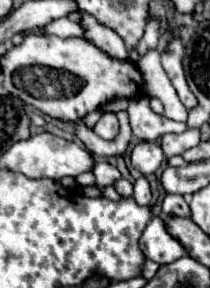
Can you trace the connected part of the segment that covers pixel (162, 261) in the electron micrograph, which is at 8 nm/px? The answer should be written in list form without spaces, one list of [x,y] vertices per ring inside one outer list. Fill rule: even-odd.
[[[153,217],[149,221],[149,225],[145,227],[143,235],[141,235],[141,251],[147,259],[159,263],[159,265],[167,265],[167,263],[173,263],[177,259],[181,259],[185,253],[185,249],[179,245],[179,241],[175,241],[165,225],[163,225],[163,219],[161,217]]]

